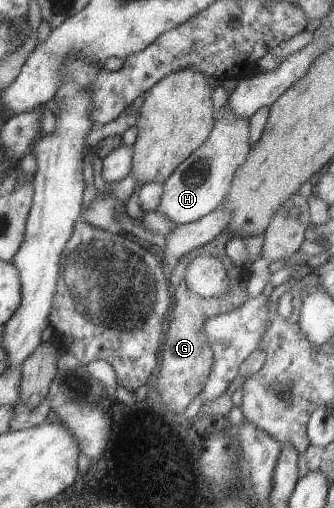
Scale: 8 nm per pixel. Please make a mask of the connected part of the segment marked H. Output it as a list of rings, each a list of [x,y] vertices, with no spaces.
[[[223,106],[215,110],[213,120],[209,136],[195,152],[175,167],[162,184],[160,201],[155,211],[175,226],[198,221],[219,208],[229,192],[234,172],[247,158],[250,149],[248,119],[235,116],[227,106]]]

